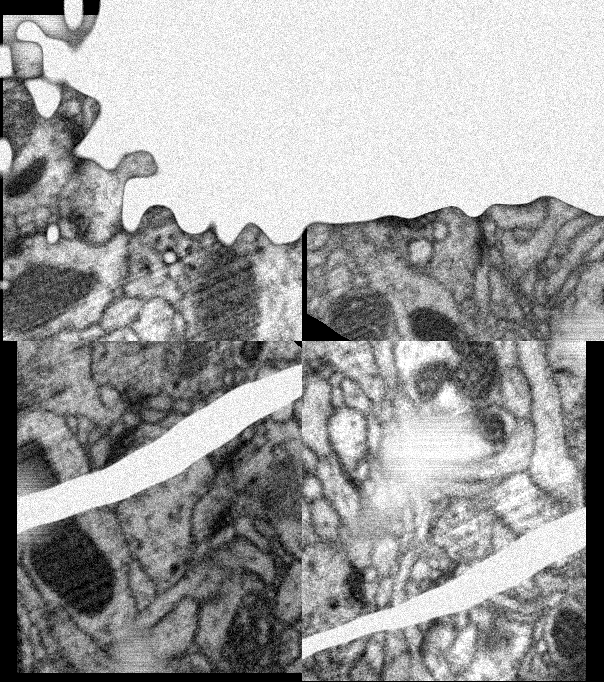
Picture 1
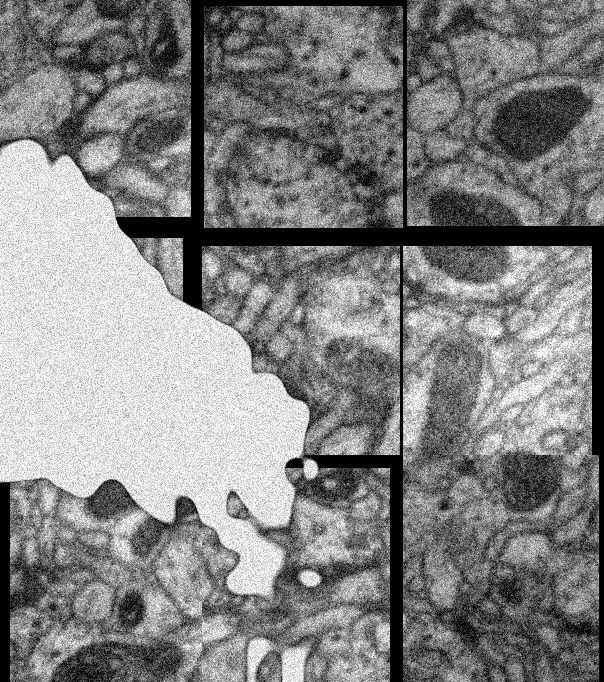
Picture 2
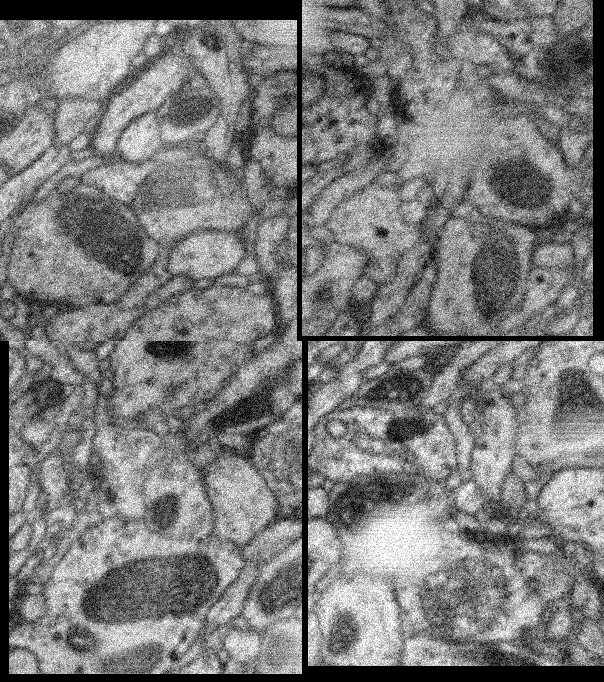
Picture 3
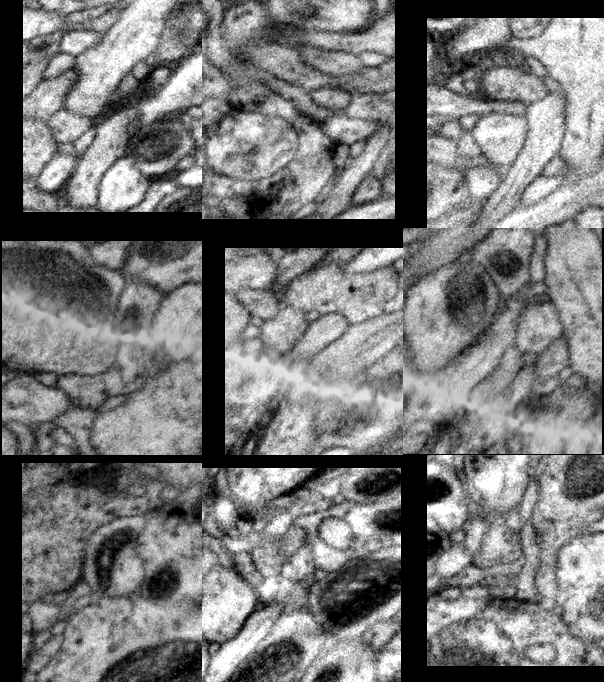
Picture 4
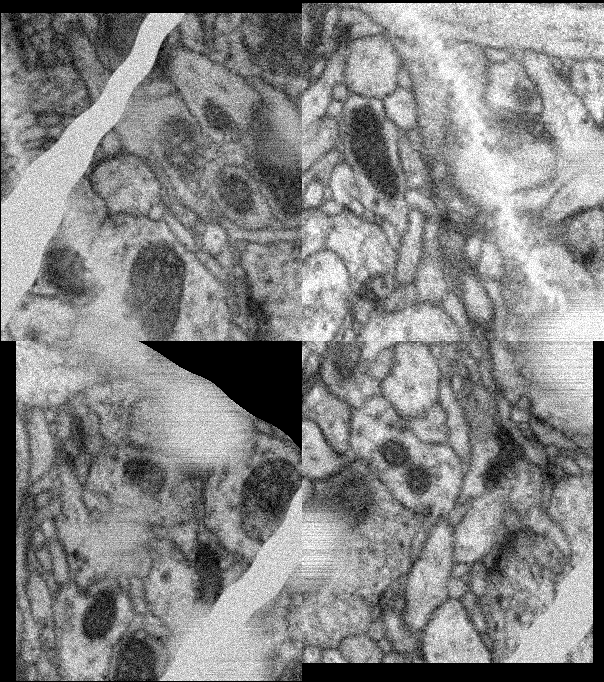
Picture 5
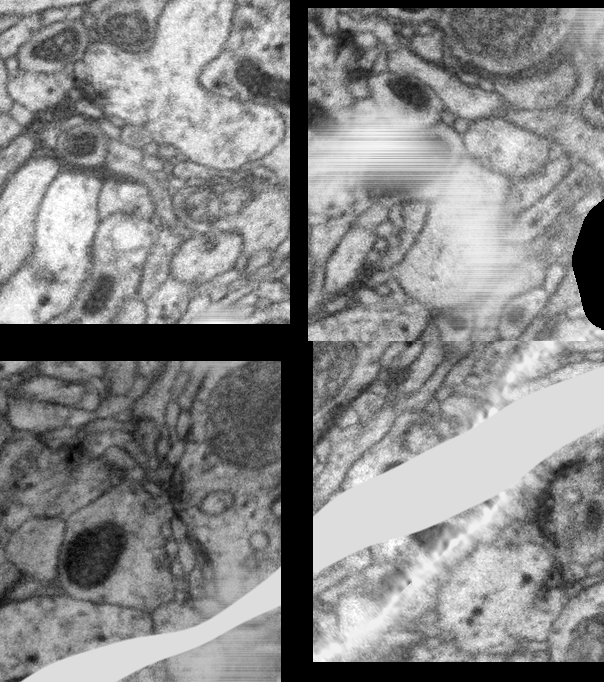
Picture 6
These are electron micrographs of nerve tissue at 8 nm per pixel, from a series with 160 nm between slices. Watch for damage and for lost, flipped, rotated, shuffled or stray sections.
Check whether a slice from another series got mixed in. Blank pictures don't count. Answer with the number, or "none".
none

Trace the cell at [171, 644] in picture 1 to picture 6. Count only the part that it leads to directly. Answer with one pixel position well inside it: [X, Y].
[204, 256]

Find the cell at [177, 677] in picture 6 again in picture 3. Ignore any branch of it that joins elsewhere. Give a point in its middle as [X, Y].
[243, 506]

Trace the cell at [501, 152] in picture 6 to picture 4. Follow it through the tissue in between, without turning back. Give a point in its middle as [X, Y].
[501, 138]

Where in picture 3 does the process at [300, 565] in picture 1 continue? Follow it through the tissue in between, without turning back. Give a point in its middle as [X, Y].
[120, 180]

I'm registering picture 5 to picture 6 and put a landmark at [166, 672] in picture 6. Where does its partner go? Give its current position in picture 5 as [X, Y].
[137, 213]

